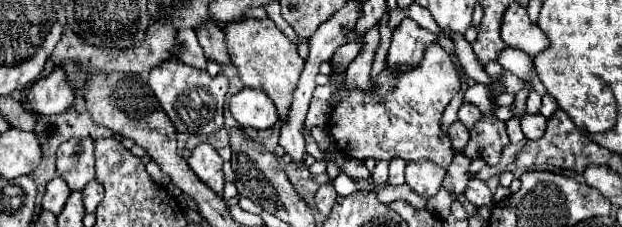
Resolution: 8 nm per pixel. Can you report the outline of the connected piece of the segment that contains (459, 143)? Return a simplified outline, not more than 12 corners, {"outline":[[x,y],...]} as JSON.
{"outline":[[461,121],[449,127],[455,151],[463,151],[469,131]]}

